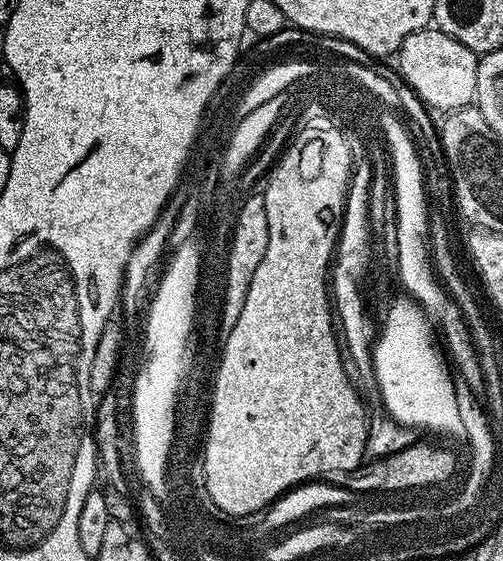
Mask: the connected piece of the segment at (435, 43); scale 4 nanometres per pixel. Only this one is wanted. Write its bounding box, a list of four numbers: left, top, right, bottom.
[398,25,477,112]

